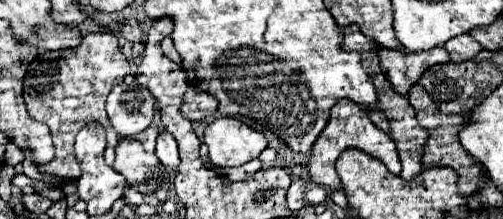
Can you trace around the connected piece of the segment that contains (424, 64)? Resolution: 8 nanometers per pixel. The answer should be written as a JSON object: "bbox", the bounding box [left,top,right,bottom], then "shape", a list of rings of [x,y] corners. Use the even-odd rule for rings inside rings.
{"bbox":[378,48,450,96],"shape":[[[378,48],[380,68],[386,74],[392,88],[406,96],[410,88],[420,80],[424,70],[428,70],[434,64],[448,64],[450,56],[444,48],[434,48],[418,54],[406,54],[400,50],[382,50]]]}

